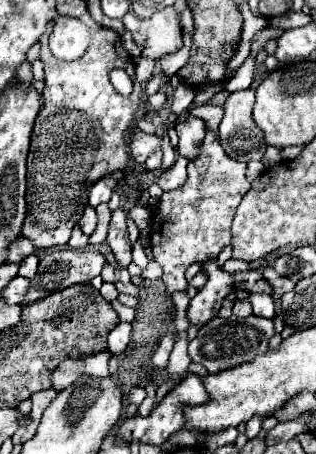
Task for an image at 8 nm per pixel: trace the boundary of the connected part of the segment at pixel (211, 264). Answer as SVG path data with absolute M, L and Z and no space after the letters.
M217 257L203 261L203 273L207 275L207 283L197 291L197 295L189 301L187 317L195 325L205 325L209 319L217 315L221 309L221 301L229 291L233 291L233 275L223 271L217 265Z

